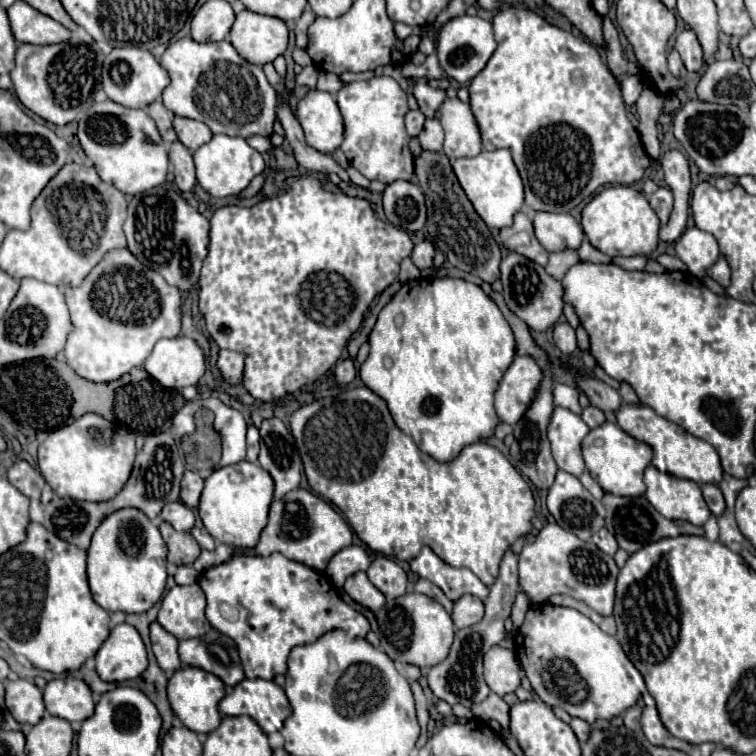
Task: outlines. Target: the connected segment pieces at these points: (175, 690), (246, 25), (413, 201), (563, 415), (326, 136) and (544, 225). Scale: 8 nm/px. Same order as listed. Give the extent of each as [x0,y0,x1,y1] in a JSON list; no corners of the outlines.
[[168,666,226,734],[230,10,288,66],[384,180,426,232],[548,406,590,476],[296,90,344,156],[534,212,584,252]]

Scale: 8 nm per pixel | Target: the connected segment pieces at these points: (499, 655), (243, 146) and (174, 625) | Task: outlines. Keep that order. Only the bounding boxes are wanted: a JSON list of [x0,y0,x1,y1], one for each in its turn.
[[484,646,522,696],[194,134,264,196],[158,584,210,640]]

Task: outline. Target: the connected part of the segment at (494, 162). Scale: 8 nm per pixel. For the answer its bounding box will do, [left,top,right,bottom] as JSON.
[452,150,524,230]

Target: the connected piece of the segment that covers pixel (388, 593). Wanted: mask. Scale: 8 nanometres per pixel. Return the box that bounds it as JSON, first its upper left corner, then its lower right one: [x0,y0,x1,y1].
[366,556,406,598]

